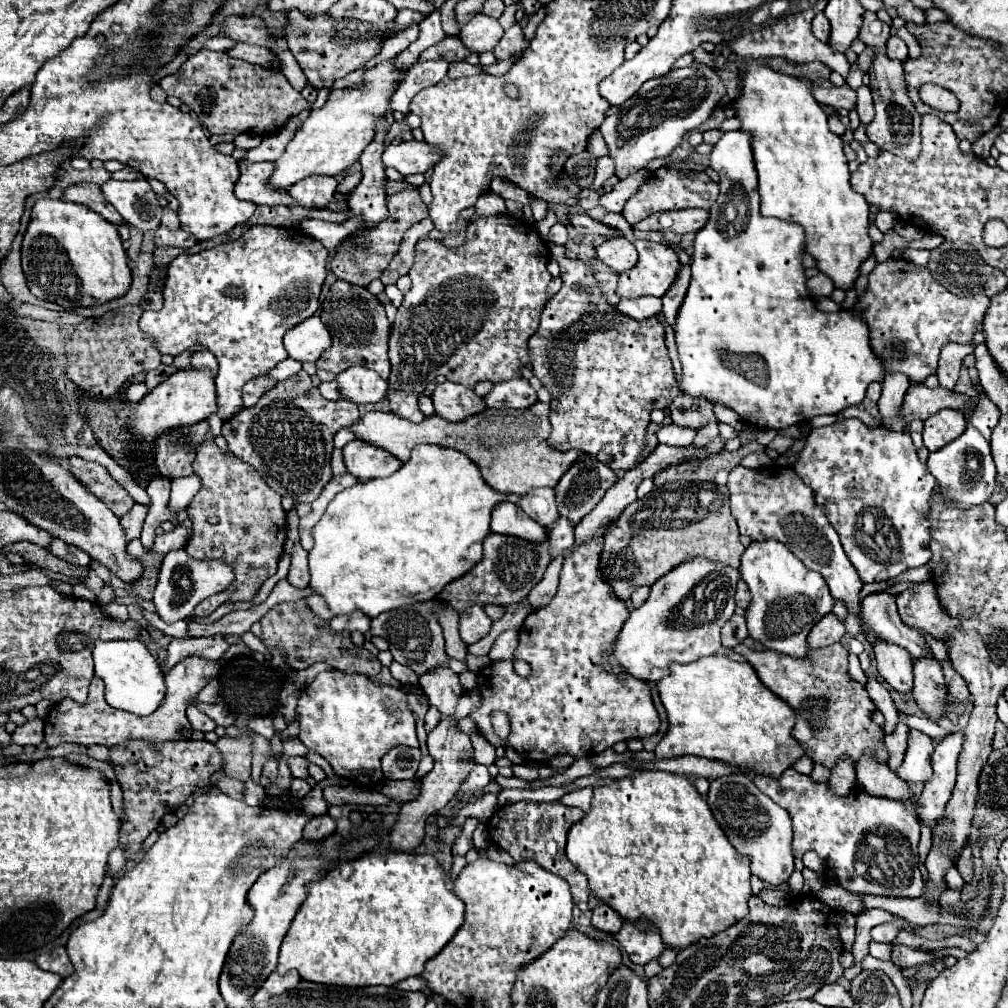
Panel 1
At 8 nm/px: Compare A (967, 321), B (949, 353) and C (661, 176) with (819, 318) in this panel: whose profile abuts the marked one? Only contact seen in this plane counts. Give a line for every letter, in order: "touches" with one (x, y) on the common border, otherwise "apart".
A: touches (868, 339)
B: apart
C: touches (716, 197)

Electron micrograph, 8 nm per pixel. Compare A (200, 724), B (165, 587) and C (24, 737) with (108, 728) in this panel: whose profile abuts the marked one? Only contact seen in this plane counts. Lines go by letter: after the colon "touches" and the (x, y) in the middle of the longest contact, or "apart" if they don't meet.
A: touches (187, 716)
B: apart
C: touches (43, 730)

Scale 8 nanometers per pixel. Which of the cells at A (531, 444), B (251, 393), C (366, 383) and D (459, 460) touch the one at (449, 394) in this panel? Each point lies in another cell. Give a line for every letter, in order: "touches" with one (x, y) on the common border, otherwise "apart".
A: touches (459, 420)
B: apart
C: apart
D: apart

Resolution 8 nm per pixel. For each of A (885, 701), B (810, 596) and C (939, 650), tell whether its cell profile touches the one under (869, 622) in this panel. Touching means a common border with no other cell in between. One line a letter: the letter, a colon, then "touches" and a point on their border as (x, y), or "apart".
A: apart
B: apart
C: touches (924, 639)

